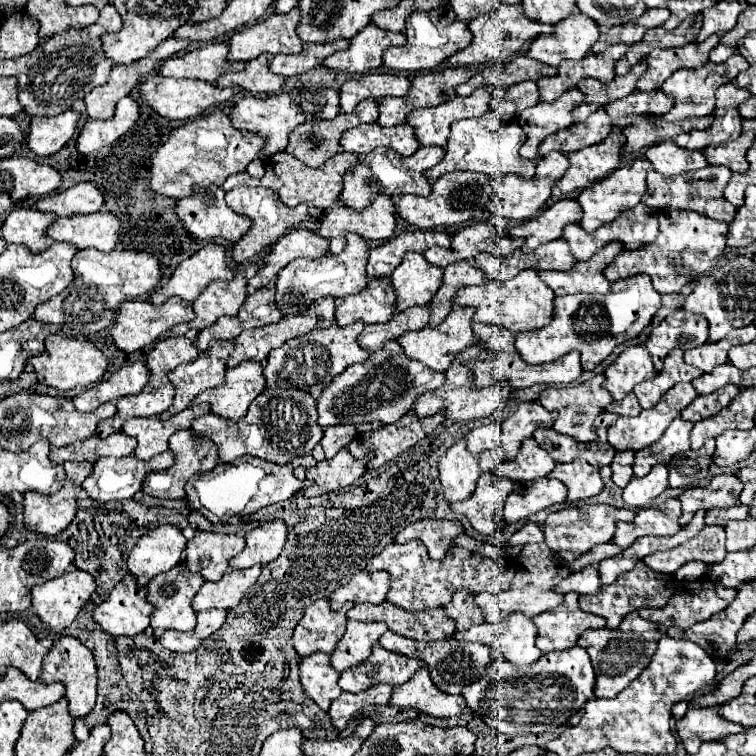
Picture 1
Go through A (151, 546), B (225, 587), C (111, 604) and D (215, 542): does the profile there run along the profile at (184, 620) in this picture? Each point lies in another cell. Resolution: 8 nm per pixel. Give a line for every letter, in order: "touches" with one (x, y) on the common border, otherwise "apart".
A: touches (162, 572)
B: touches (194, 597)
C: touches (150, 603)
D: touches (194, 572)

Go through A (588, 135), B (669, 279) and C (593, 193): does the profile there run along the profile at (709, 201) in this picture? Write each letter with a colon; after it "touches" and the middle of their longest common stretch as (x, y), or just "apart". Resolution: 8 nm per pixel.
A: apart
B: touches (697, 212)
C: touches (646, 184)

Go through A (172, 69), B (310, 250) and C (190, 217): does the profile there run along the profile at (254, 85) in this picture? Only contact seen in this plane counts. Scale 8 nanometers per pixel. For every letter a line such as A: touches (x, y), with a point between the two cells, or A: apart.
A: touches (230, 72)
B: apart
C: apart

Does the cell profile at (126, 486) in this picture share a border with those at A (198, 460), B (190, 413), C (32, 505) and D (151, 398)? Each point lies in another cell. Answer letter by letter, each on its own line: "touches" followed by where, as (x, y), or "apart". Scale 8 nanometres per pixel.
A: touches (160, 470)
B: touches (150, 458)
C: touches (86, 476)
D: apart

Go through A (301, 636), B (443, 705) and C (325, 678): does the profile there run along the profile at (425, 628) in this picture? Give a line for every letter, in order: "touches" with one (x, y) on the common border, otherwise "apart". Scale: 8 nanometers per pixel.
A: touches (348, 610)
B: apart
C: apart

